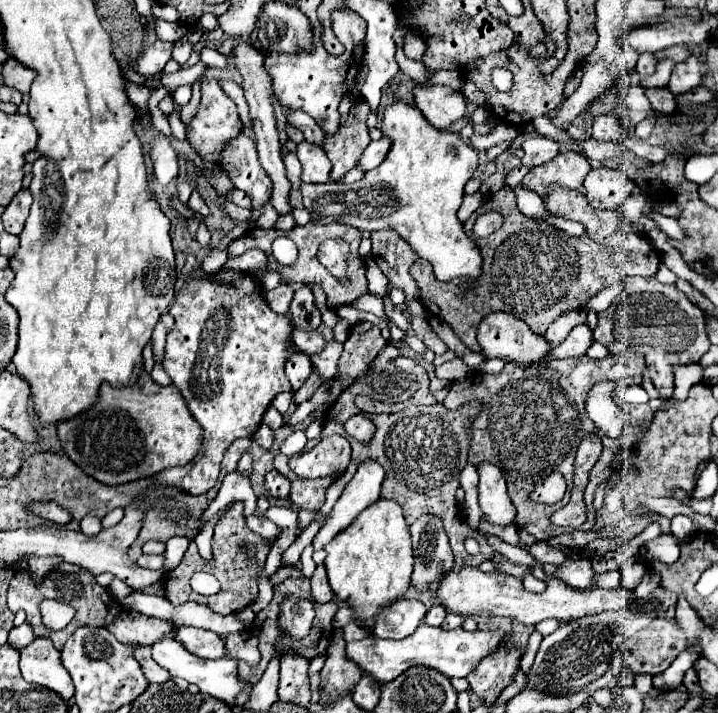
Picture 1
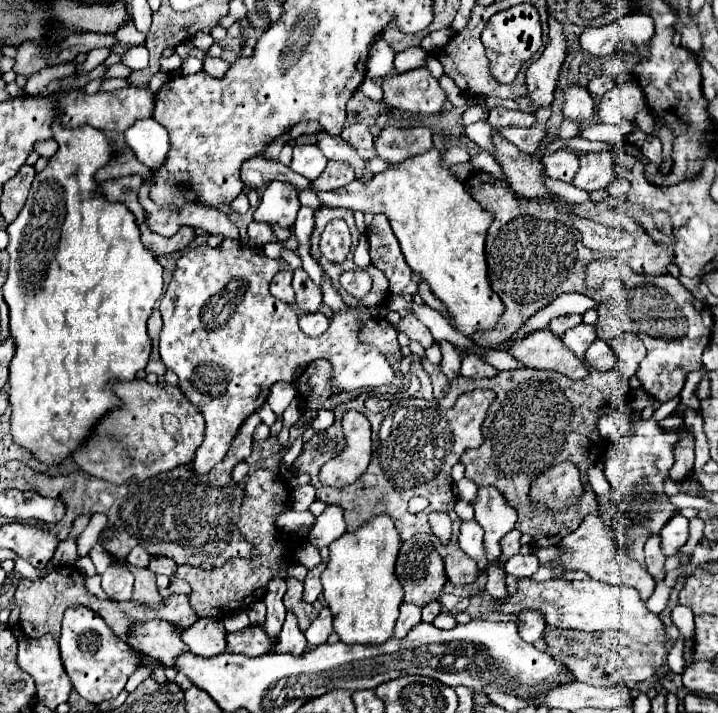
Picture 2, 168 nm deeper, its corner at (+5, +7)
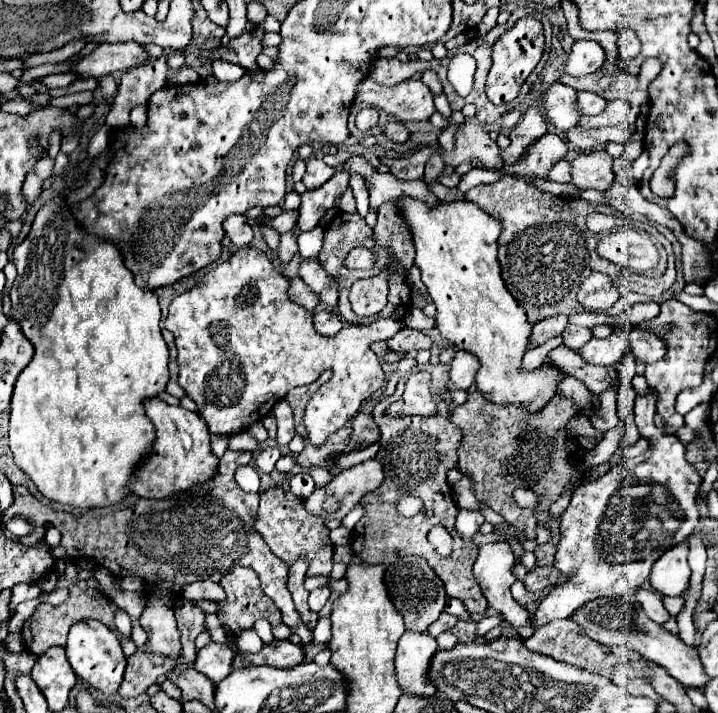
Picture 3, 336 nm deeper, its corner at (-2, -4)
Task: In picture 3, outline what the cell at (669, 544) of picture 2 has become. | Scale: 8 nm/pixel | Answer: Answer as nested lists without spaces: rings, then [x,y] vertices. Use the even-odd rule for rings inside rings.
[[[683,541],[679,547],[671,547],[667,555],[661,555],[651,571],[651,585],[661,595],[681,595],[689,587],[691,569],[687,565],[689,543]]]

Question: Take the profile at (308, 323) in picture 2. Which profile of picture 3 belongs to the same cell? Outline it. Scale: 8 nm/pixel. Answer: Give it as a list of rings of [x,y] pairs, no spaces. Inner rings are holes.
[[[319,311],[313,315],[313,325],[315,325],[315,331],[323,337],[335,337],[341,327],[343,327],[343,321],[331,313],[331,311]]]

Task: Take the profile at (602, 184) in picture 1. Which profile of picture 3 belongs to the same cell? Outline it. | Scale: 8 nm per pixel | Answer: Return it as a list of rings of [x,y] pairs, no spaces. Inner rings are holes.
[[[593,151],[579,155],[571,163],[573,183],[579,189],[599,189],[607,191],[613,183],[613,157],[607,151]]]

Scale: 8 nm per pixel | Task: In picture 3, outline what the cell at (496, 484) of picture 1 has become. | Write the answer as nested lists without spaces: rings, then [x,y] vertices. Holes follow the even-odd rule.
[[[493,541],[493,543],[485,543],[485,545],[479,545],[479,557],[473,565],[473,575],[475,575],[475,581],[479,583],[483,595],[487,597],[489,601],[489,607],[497,609],[503,613],[503,617],[519,631],[521,639],[527,639],[533,635],[533,629],[531,629],[531,619],[529,619],[529,613],[525,607],[521,607],[513,595],[511,595],[511,585],[517,581],[515,573],[513,573],[513,565],[515,565],[515,557],[513,557],[513,551],[511,551],[511,545],[507,541]]]

